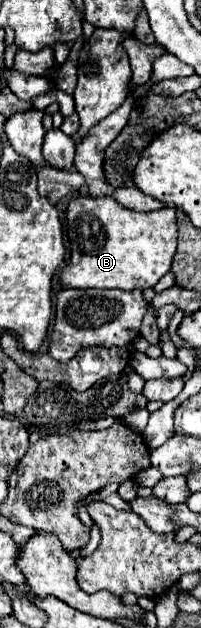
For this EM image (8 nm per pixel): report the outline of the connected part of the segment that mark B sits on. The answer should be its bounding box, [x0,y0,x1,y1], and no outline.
[60,197,178,289]

